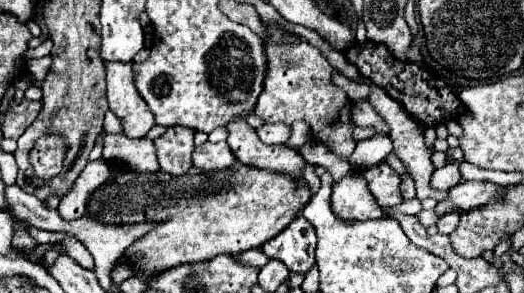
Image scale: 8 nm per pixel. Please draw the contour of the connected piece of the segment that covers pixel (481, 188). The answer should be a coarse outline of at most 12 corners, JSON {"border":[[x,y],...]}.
{"border":[[464,182],[450,188],[436,212],[466,212],[488,204],[504,186]]}

